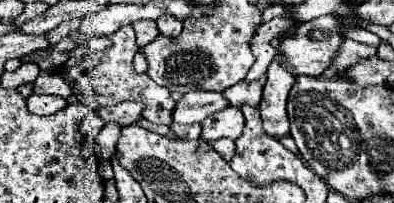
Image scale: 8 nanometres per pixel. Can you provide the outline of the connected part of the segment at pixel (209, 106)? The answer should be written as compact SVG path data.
M191 91L183 95L183 99L177 103L173 111L175 123L199 123L211 113L217 113L219 109L227 107L229 101L223 97L223 93L215 91Z

